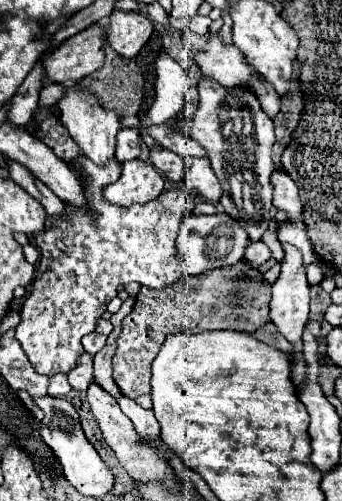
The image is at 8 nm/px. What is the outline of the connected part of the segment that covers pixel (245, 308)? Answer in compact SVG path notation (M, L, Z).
M248 261L218 267L202 275L182 275L176 283L164 289L142 287L132 313L122 321L118 349L114 355L114 381L120 391L136 399L150 393L150 365L158 355L164 337L172 333L204 333L214 329L232 329L254 335L256 329L272 323L268 319L268 303L272 285L262 279L262 273Z

